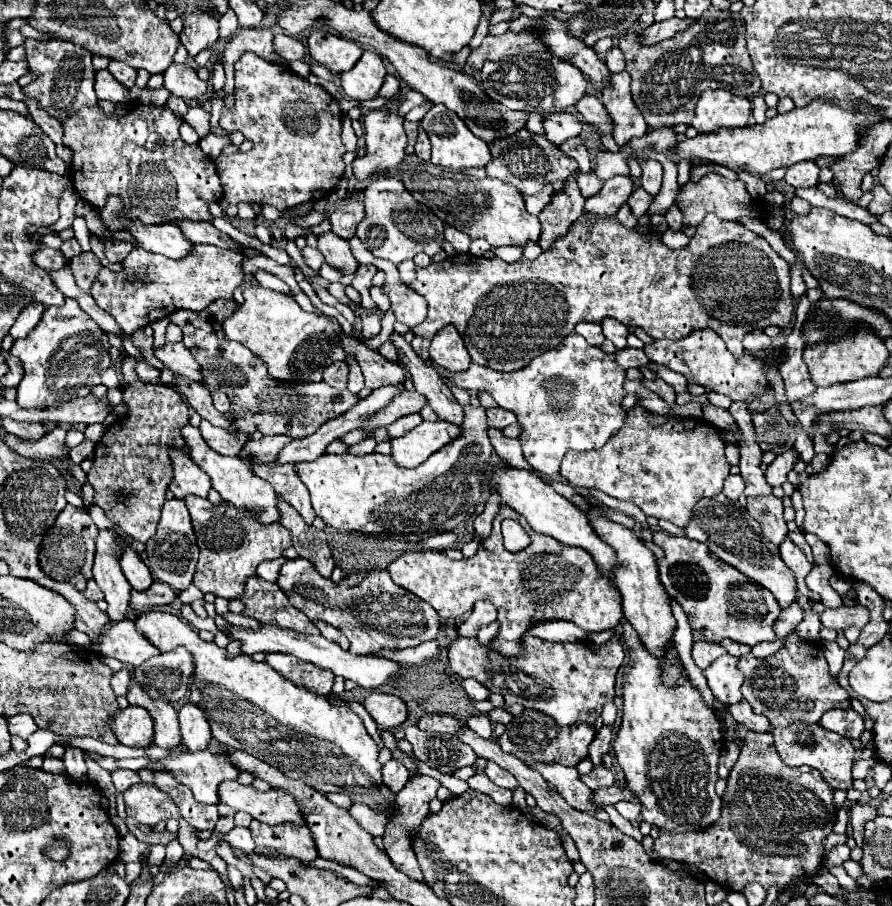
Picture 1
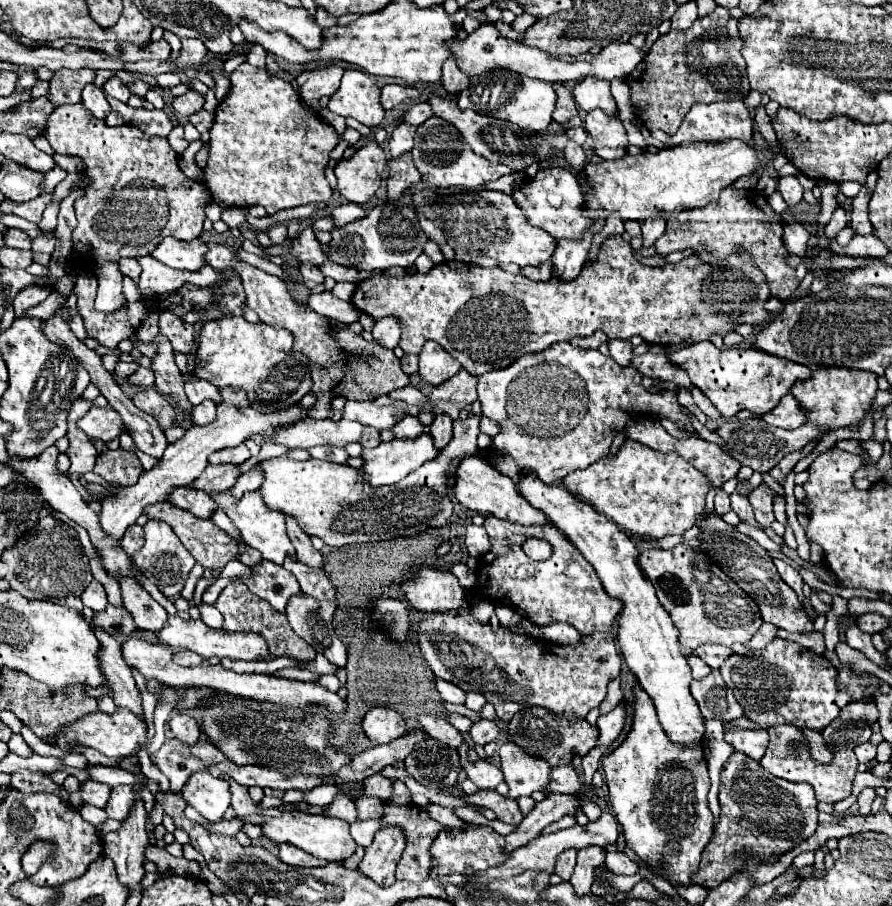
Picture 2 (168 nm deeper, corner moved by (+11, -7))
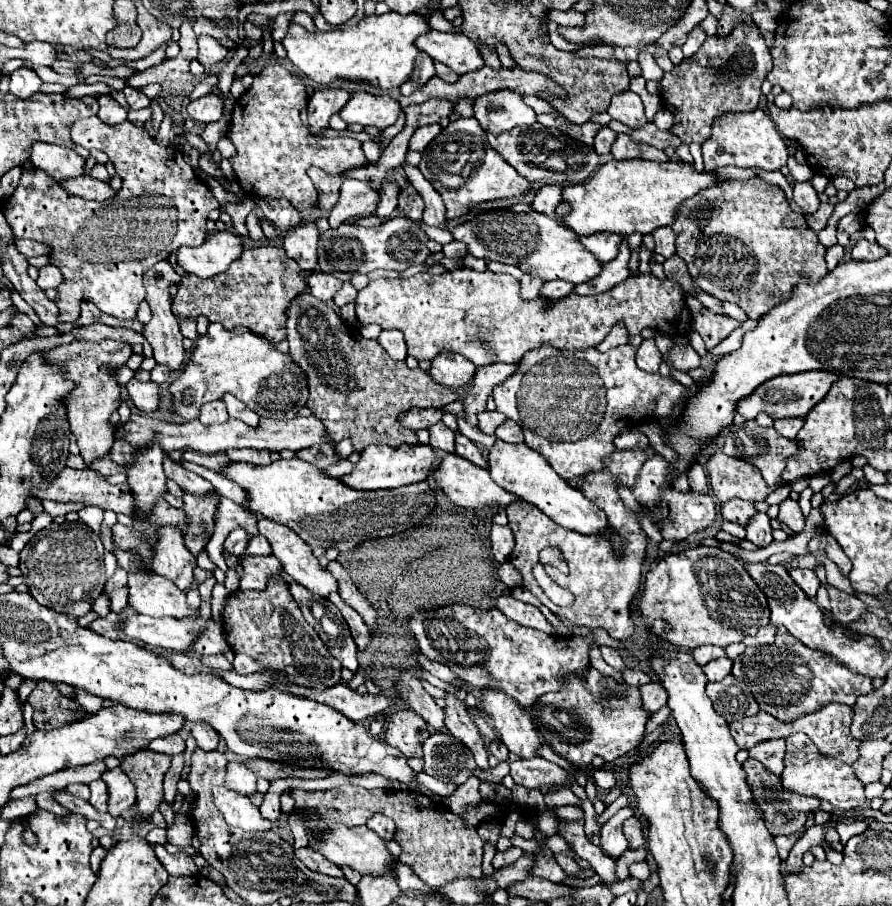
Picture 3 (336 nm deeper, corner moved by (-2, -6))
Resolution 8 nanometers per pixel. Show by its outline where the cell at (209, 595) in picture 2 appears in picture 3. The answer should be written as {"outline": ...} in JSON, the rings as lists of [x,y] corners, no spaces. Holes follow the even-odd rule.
{"outline":[[[245,555],[241,561],[243,577],[241,577],[241,589],[257,589],[261,591],[267,585],[267,579],[273,575],[279,575],[281,563],[273,555],[267,557],[255,557]]]}

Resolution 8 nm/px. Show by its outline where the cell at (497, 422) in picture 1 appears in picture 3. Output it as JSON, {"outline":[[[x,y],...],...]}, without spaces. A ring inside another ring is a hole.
{"outline":[[[507,419],[503,425],[499,425],[495,429],[495,437],[501,439],[501,441],[507,441],[507,443],[523,443],[521,427],[511,419]]]}

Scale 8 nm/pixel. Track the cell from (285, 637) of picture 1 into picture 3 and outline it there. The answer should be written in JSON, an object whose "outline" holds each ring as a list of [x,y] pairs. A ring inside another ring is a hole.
{"outline":[[[201,602],[198,619],[153,619],[147,615],[133,615],[121,623],[121,631],[131,641],[141,641],[165,651],[189,651],[193,639],[205,629],[205,621],[211,617],[210,602]]]}

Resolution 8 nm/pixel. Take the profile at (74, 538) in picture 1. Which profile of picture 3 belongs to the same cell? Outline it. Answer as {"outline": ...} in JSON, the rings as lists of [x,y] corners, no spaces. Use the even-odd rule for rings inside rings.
{"outline":[[[51,523],[37,531],[33,539],[23,547],[19,569],[25,585],[31,589],[35,601],[53,611],[81,617],[91,611],[93,601],[105,587],[105,563],[103,543],[85,523]]]}

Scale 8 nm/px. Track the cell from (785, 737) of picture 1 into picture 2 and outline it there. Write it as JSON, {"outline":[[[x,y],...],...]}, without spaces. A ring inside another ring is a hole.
{"outline":[[[782,724],[782,726],[772,726],[768,728],[770,732],[770,744],[760,760],[762,768],[766,768],[770,774],[790,780],[790,782],[808,782],[816,790],[816,798],[820,802],[838,802],[850,796],[852,780],[856,774],[858,760],[852,750],[840,750],[834,752],[834,760],[830,764],[818,764],[816,760],[810,760],[810,748],[806,748],[806,736],[802,736],[802,730],[792,724]]]}

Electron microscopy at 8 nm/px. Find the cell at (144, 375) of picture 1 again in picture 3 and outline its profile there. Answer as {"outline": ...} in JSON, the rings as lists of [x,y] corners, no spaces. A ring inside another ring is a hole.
{"outline":[[[155,365],[155,369],[151,371],[151,381],[155,383],[165,383],[171,377],[171,369],[167,365]]]}

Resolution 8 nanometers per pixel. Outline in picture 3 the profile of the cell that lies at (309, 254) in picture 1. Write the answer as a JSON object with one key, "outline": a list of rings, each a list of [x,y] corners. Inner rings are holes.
{"outline":[[[313,273],[309,275],[307,283],[309,283],[307,291],[321,301],[331,301],[341,287],[341,281],[331,273]]]}

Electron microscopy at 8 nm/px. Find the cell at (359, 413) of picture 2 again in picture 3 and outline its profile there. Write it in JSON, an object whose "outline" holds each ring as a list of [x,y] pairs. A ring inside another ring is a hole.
{"outline":[[[409,409],[403,417],[401,423],[409,429],[427,429],[435,423],[439,423],[443,417],[443,409]]]}

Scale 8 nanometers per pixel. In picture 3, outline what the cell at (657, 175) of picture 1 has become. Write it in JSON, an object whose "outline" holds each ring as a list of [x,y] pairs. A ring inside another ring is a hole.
{"outline":[[[671,226],[659,227],[652,235],[655,237],[655,253],[671,259],[675,255],[675,233]]]}

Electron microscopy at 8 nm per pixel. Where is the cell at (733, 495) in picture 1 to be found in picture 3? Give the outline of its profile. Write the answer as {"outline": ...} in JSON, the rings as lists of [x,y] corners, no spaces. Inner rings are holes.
{"outline":[[[733,499],[733,501],[727,501],[727,503],[721,505],[721,513],[723,513],[723,519],[747,527],[747,523],[751,521],[751,515],[755,515],[757,509],[755,509],[755,505],[749,503],[749,501]]]}

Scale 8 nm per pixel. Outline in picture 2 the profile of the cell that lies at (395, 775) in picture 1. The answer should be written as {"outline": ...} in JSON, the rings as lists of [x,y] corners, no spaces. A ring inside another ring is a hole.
{"outline":[[[362,796],[356,800],[358,806],[358,818],[380,818],[384,812],[384,800],[376,796]]]}

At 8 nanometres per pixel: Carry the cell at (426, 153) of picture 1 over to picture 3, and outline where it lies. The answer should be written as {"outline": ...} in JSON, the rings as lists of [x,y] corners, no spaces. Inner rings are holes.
{"outline":[[[411,185],[401,191],[401,195],[399,195],[399,207],[401,207],[401,211],[403,211],[403,215],[407,219],[421,221],[421,215],[423,215],[423,199],[421,199],[421,195]]]}

